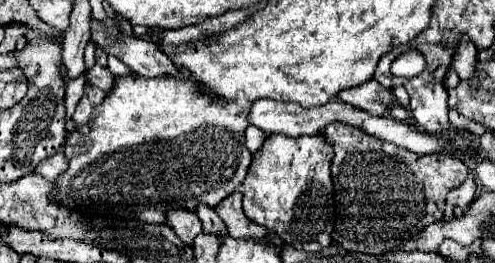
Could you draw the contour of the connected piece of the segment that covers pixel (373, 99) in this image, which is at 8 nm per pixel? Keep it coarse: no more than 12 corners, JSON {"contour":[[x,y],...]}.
{"contour":[[376,80],[342,90],[338,98],[372,116],[384,116],[394,92]]}

